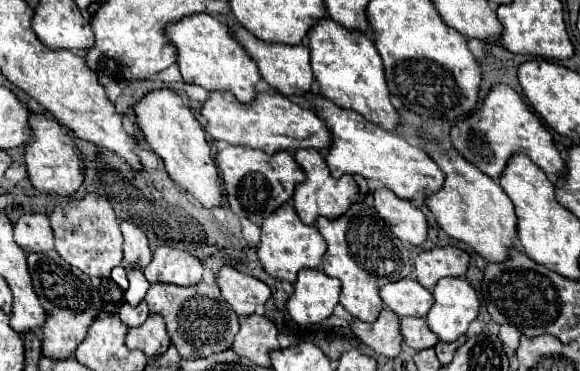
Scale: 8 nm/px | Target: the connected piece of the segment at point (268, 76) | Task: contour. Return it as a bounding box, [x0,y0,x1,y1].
[234,27,314,97]

